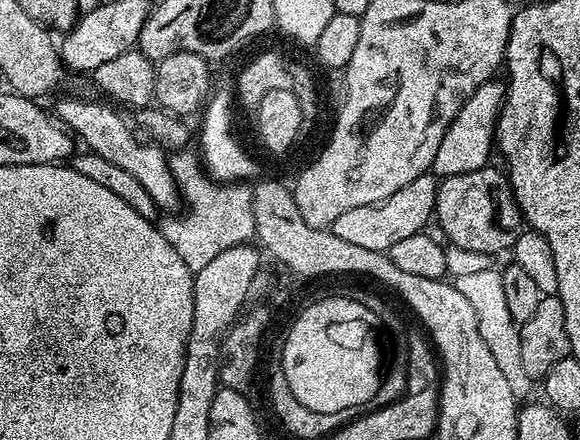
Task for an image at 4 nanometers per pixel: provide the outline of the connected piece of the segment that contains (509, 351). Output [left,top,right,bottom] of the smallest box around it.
[454,270,534,400]

